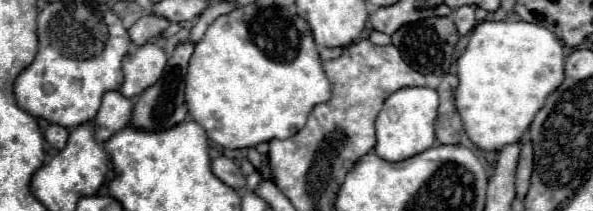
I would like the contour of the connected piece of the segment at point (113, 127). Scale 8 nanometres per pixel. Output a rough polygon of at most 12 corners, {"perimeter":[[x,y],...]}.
{"perimeter":[[119,91],[103,95],[93,119],[97,141],[125,129],[133,101]]}

